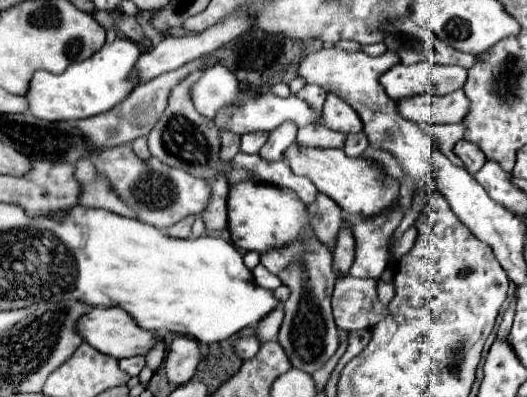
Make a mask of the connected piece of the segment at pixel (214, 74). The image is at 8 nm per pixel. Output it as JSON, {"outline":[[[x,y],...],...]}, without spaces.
{"outline":[[[208,63],[202,69],[202,77],[192,85],[192,101],[198,113],[214,119],[216,111],[236,99],[240,85],[234,73],[220,63]]]}

